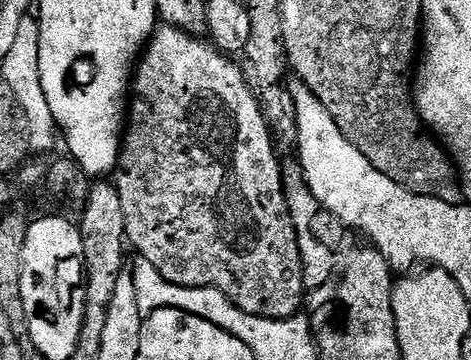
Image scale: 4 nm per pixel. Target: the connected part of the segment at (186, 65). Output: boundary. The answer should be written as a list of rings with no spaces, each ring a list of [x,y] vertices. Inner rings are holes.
[[[168,24],[160,25],[154,31],[145,53],[140,55],[135,66],[135,77],[131,82],[131,105],[127,110],[127,129],[121,143],[119,169],[115,174],[115,185],[119,200],[123,200],[123,220],[125,236],[130,247],[141,253],[146,262],[155,264],[155,268],[171,284],[180,286],[213,286],[221,290],[243,312],[263,316],[264,318],[292,318],[302,309],[307,298],[305,288],[305,266],[301,262],[297,229],[285,199],[285,185],[281,183],[282,163],[277,163],[277,154],[273,151],[275,139],[269,133],[269,125],[257,102],[257,97],[245,83],[245,72],[237,66],[232,57],[203,44],[200,37],[191,35]]]

